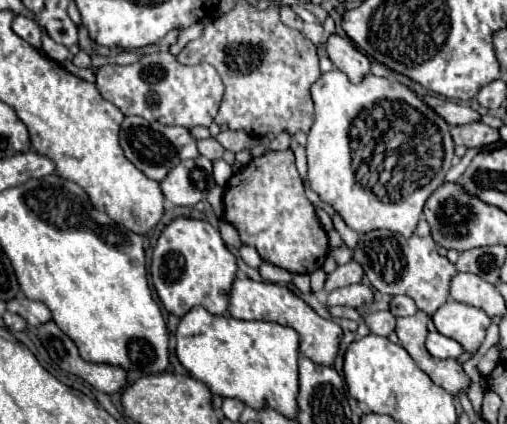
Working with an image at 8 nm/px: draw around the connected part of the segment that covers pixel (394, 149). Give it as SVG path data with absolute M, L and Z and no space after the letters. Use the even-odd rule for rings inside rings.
M340 70L324 72L312 84L312 100L316 106L316 116L306 142L308 180L312 190L320 196L322 202L330 204L356 232L384 228L400 232L404 238L412 236L428 196L444 182L444 176L452 166L454 142L448 122L440 118L430 106L426 106L426 102L418 98L408 86L400 82L394 82L392 86L388 78L374 74L366 74L362 82L352 84ZM406 152L412 152L412 164L406 164Z

